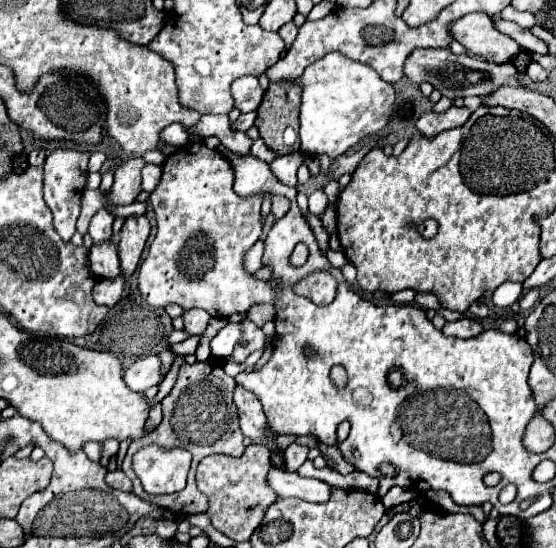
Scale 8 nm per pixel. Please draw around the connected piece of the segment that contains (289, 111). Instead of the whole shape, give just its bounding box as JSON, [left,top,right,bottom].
[254,81,302,155]

